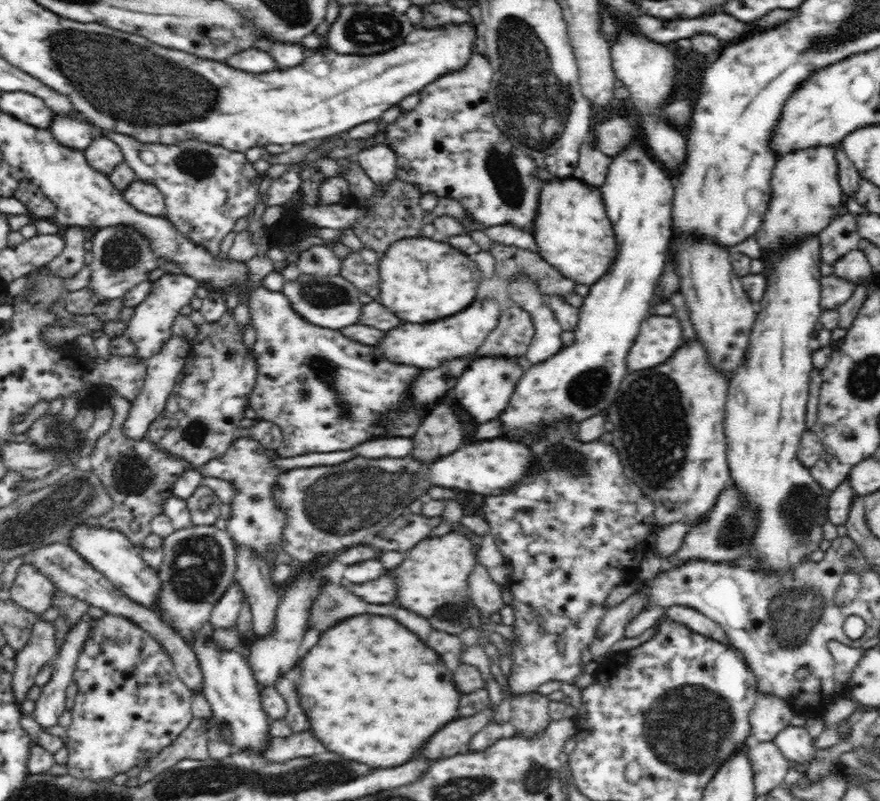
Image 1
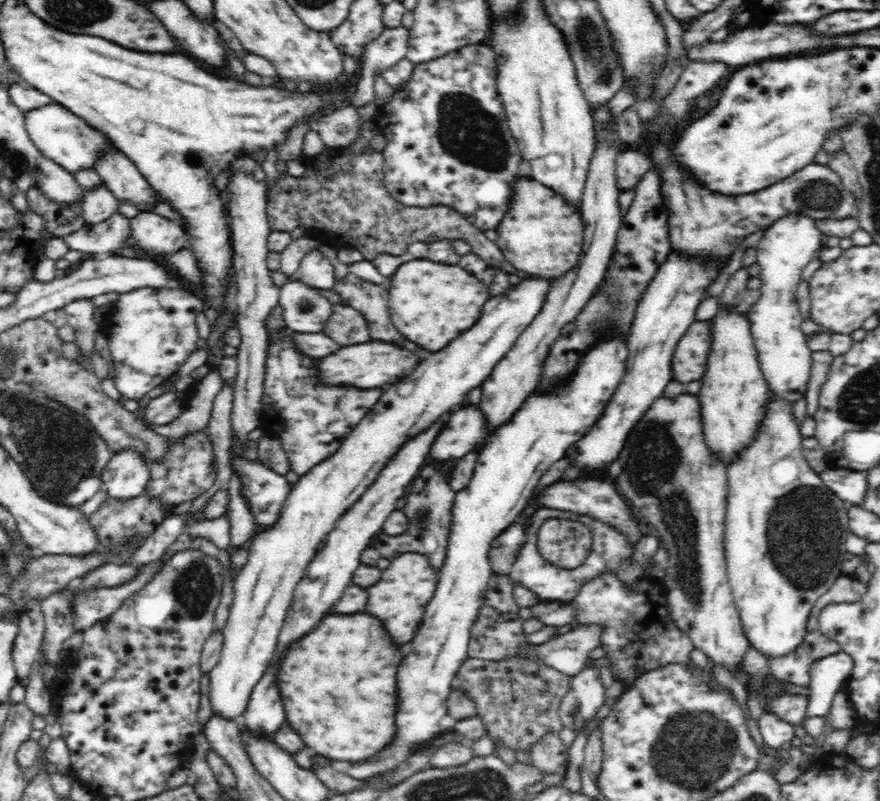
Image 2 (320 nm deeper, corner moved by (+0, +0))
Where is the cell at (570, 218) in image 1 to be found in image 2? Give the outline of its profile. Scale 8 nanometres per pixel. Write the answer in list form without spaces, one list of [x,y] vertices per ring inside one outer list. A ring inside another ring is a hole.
[[[529,177],[514,179],[514,198],[510,202],[510,208],[495,228],[498,236],[495,243],[501,249],[505,260],[510,262],[517,270],[528,273],[532,277],[542,277],[553,280],[568,272],[581,255],[585,235],[584,223],[581,219],[581,211],[578,206],[570,206],[562,196]]]

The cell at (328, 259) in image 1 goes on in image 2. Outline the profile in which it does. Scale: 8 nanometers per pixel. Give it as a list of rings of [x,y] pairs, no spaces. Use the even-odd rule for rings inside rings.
[[[318,249],[304,256],[298,270],[290,278],[302,280],[304,284],[318,289],[330,290],[335,285],[334,267]]]

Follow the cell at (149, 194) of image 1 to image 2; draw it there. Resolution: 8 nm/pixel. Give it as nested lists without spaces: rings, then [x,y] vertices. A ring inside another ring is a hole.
[[[138,212],[129,221],[135,244],[155,259],[188,246],[186,229],[155,212]]]

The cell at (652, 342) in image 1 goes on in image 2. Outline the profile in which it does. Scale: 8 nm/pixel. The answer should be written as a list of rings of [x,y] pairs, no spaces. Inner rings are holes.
[[[696,321],[676,344],[672,356],[672,376],[683,384],[700,380],[706,372],[711,335],[708,321]]]

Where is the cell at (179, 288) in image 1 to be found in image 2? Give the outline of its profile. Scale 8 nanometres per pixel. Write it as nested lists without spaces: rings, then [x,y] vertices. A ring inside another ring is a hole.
[[[138,288],[117,297],[100,327],[108,337],[108,348],[114,362],[113,383],[122,396],[138,400],[180,370],[188,356],[198,350],[196,316],[205,307],[206,302],[201,295],[191,293],[186,288]]]

